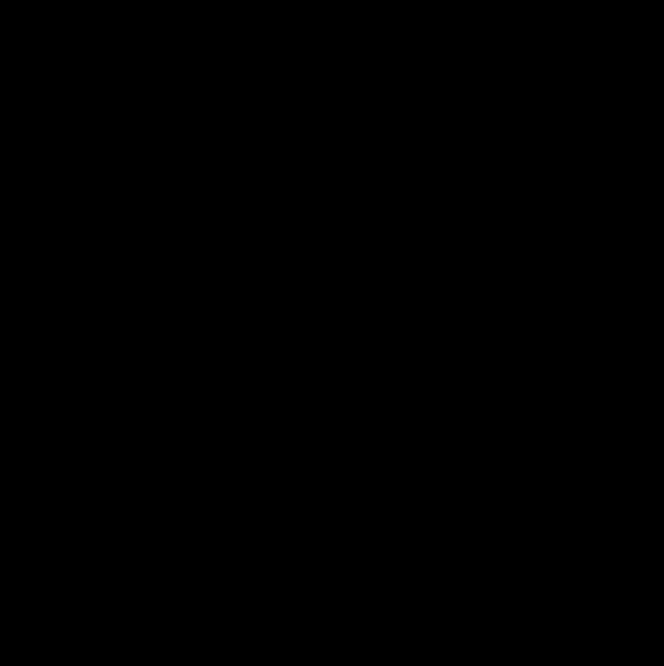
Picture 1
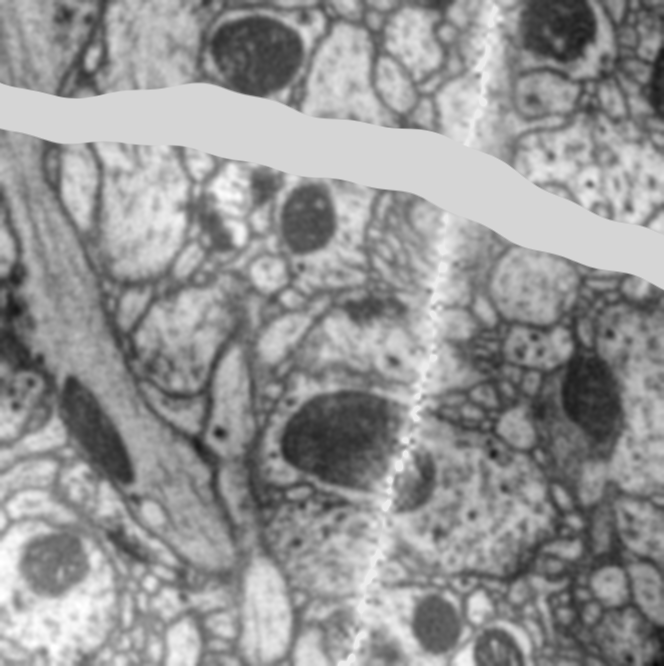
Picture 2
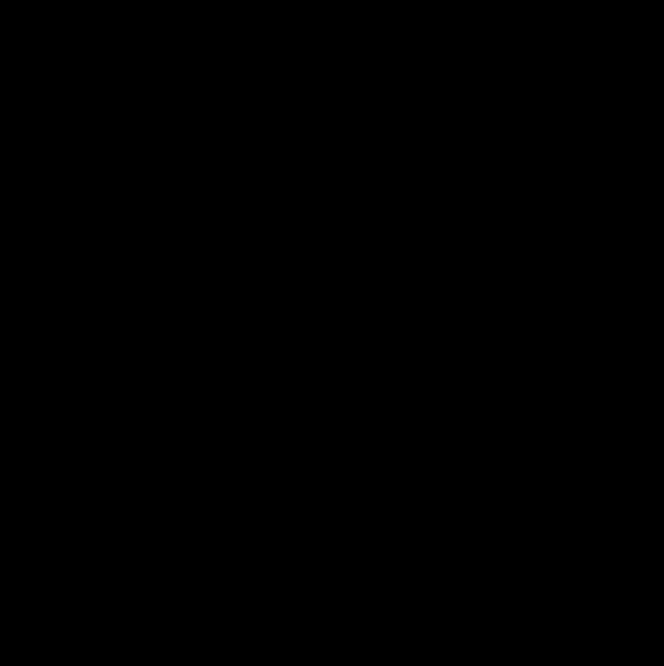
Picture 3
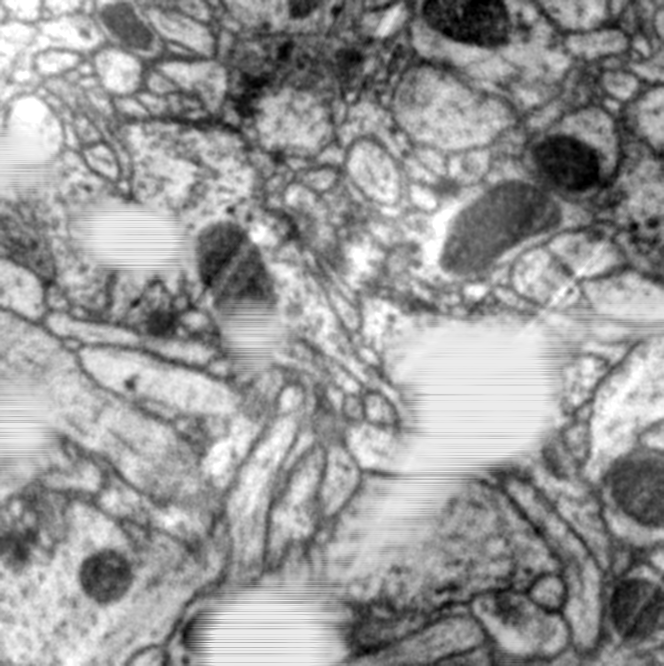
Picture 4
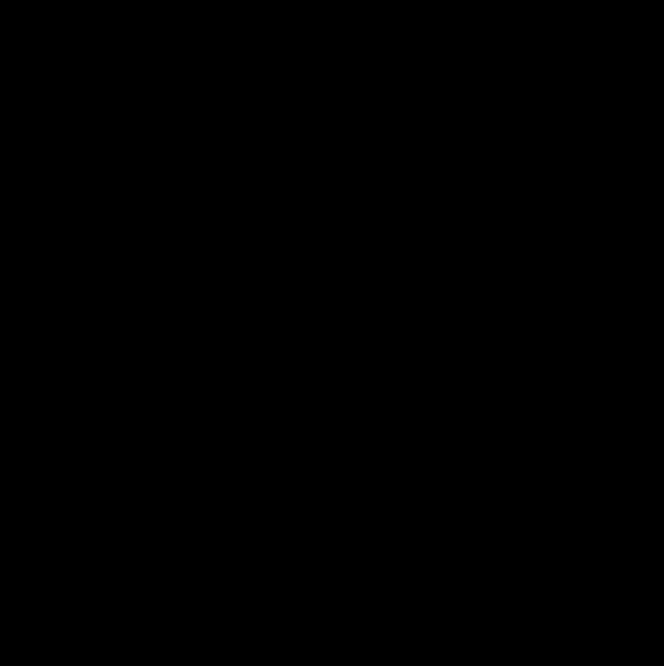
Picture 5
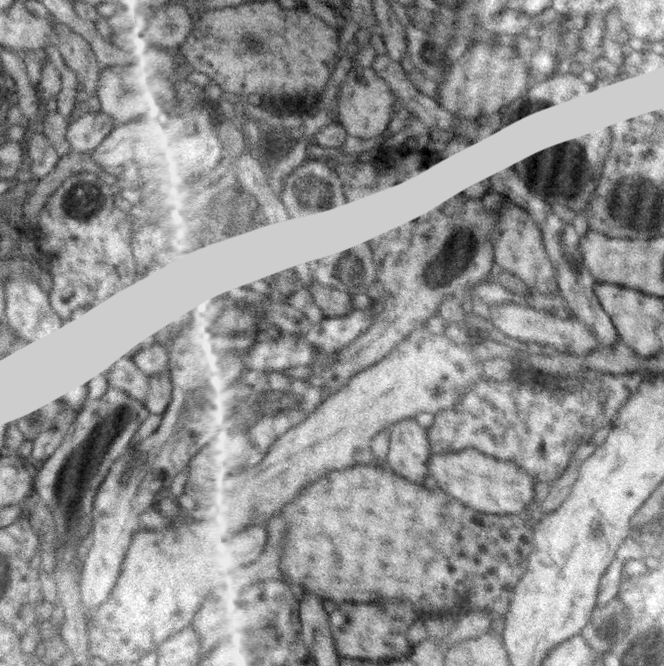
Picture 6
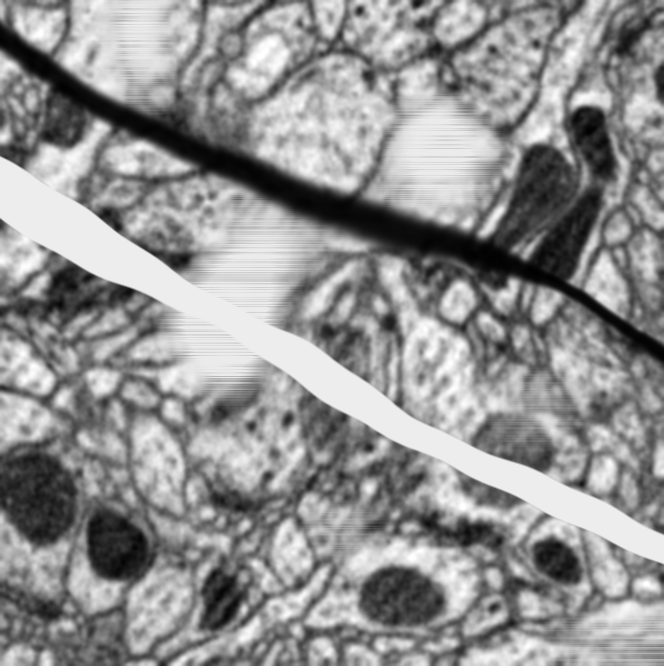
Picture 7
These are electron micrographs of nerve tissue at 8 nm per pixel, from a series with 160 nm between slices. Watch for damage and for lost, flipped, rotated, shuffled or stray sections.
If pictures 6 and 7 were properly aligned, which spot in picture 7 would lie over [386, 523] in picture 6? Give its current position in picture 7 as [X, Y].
[275, 159]

